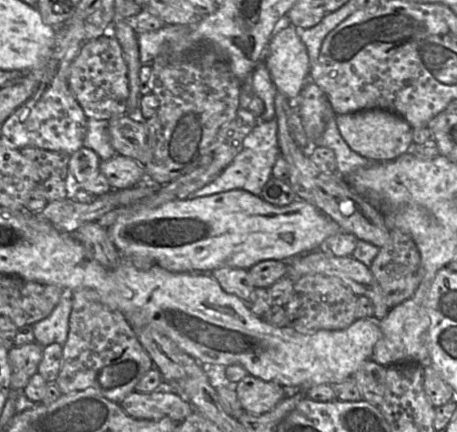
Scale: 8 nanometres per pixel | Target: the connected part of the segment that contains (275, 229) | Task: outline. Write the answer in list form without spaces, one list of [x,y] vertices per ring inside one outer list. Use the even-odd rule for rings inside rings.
[[[241,189],[170,201],[155,208],[141,204],[126,208],[131,208],[130,212],[120,215],[107,229],[122,258],[141,270],[148,270],[154,265],[176,273],[213,271],[221,267],[249,269],[264,260],[289,261],[299,255],[324,248],[328,237],[342,231],[333,219],[301,198],[279,207],[266,202],[261,196]]]

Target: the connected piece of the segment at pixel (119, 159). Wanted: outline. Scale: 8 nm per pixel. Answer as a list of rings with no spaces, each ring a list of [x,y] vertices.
[[[120,154],[100,161],[99,171],[106,177],[113,190],[132,188],[145,178],[145,169],[141,164]]]

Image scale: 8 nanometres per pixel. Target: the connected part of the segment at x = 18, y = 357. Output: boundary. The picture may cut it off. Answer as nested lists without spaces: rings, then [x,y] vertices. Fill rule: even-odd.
[[[37,342],[22,346],[13,346],[8,350],[11,367],[11,388],[23,391],[30,378],[37,372],[41,361],[43,347]]]

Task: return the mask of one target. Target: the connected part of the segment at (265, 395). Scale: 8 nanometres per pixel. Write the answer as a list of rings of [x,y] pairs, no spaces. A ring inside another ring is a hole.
[[[250,374],[234,386],[243,411],[252,415],[271,411],[286,397],[285,389],[280,384],[264,381]]]

